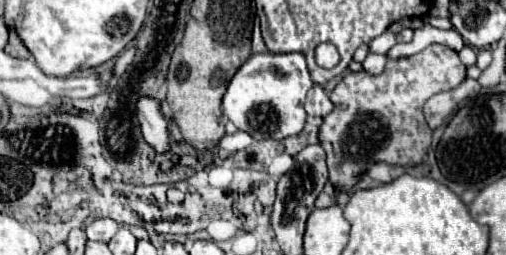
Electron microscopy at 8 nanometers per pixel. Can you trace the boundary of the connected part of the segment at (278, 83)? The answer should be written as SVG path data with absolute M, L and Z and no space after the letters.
M268 51L266 55L252 55L228 83L228 91L222 99L222 113L238 129L252 135L250 145L257 140L272 139L280 143L286 139L284 137L296 137L308 123L318 125L319 131L324 117L312 117L304 111L304 99L308 97L308 89L312 85L306 59L300 53L280 55Z

